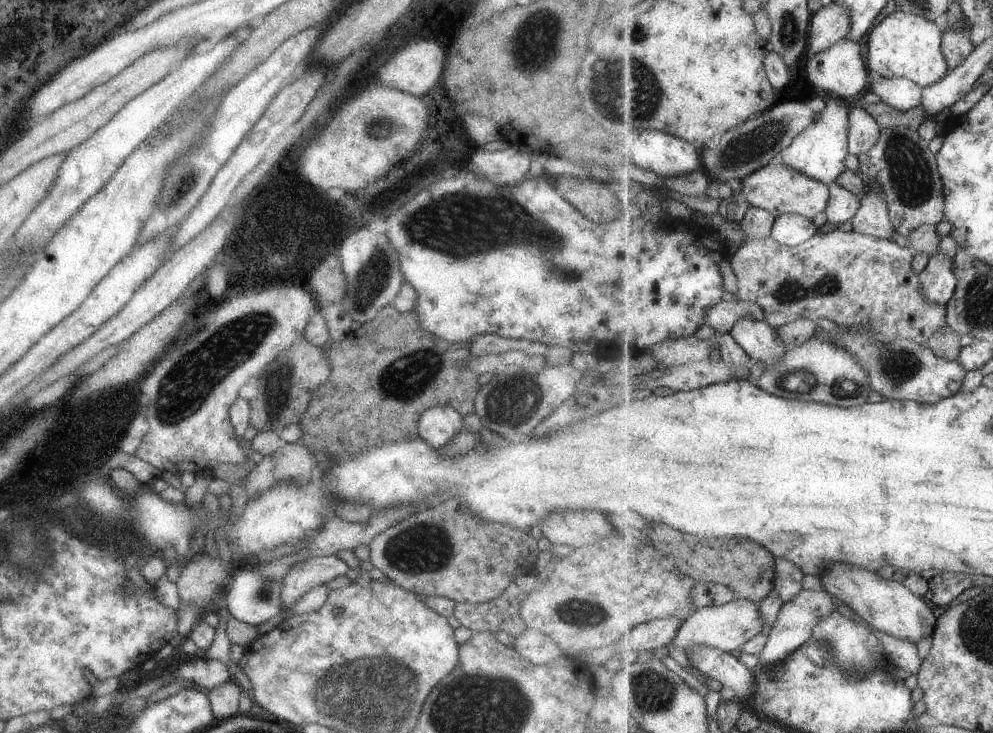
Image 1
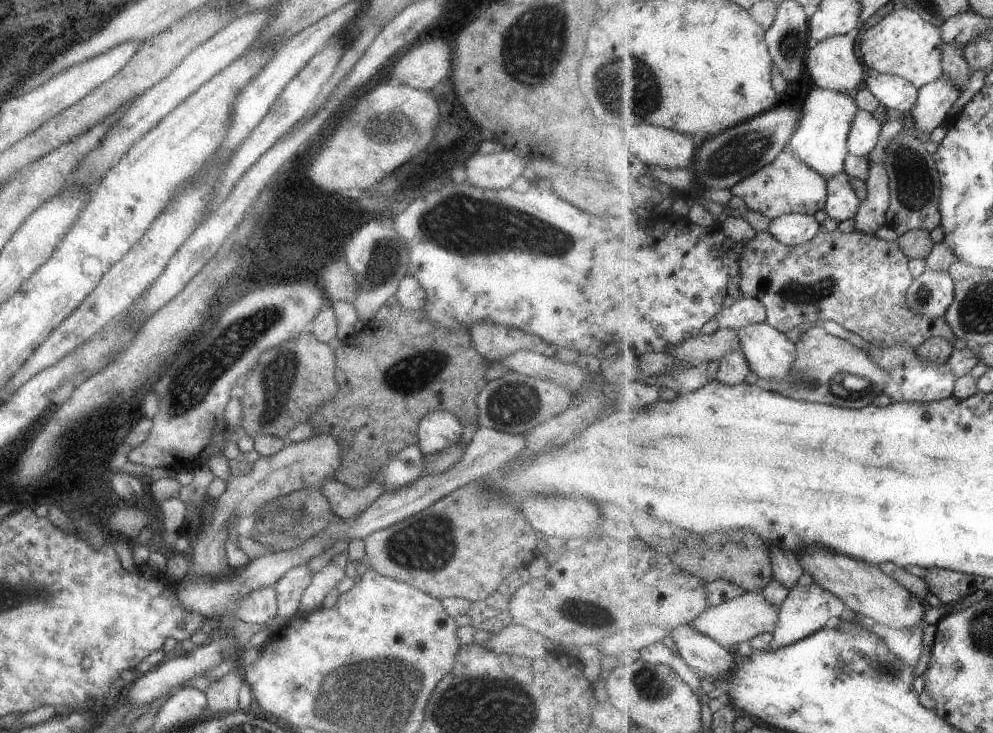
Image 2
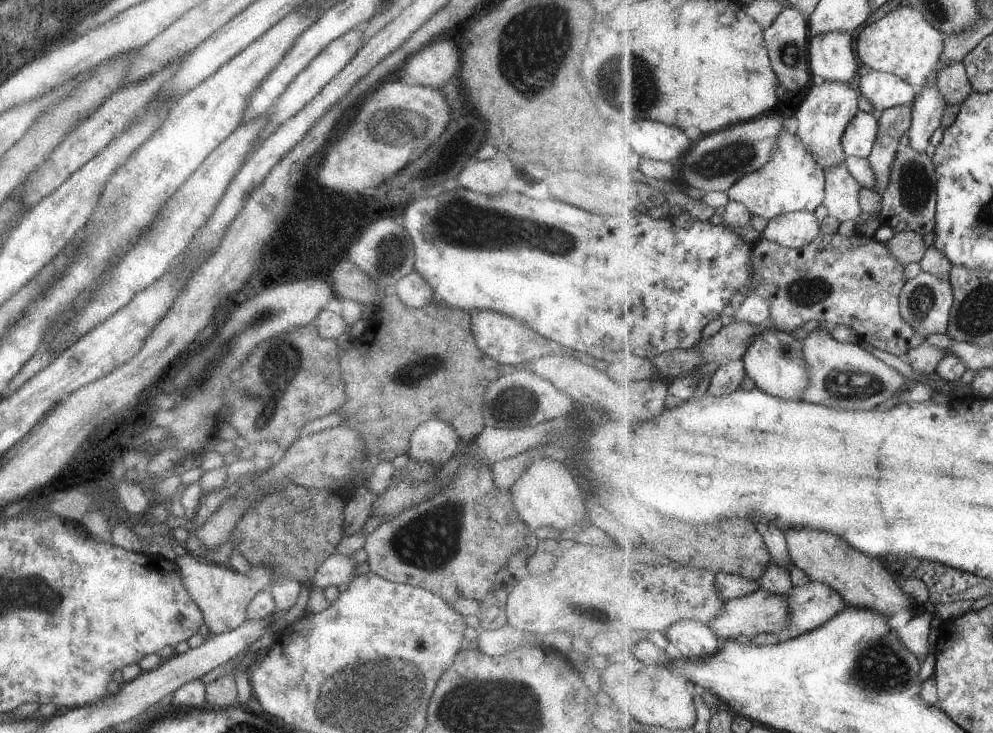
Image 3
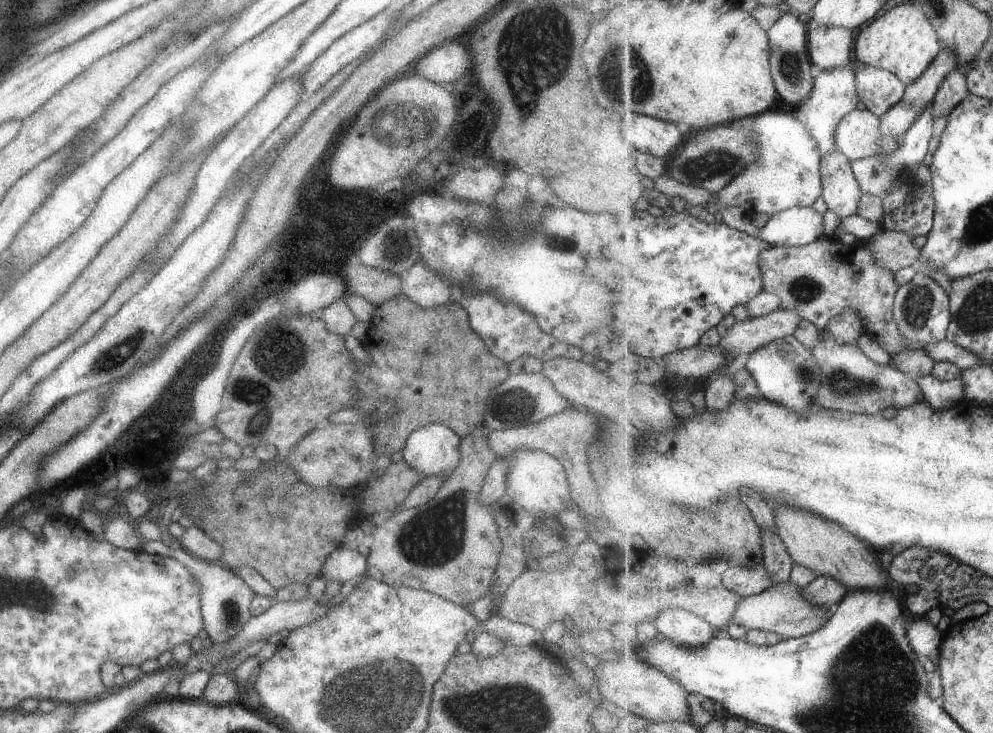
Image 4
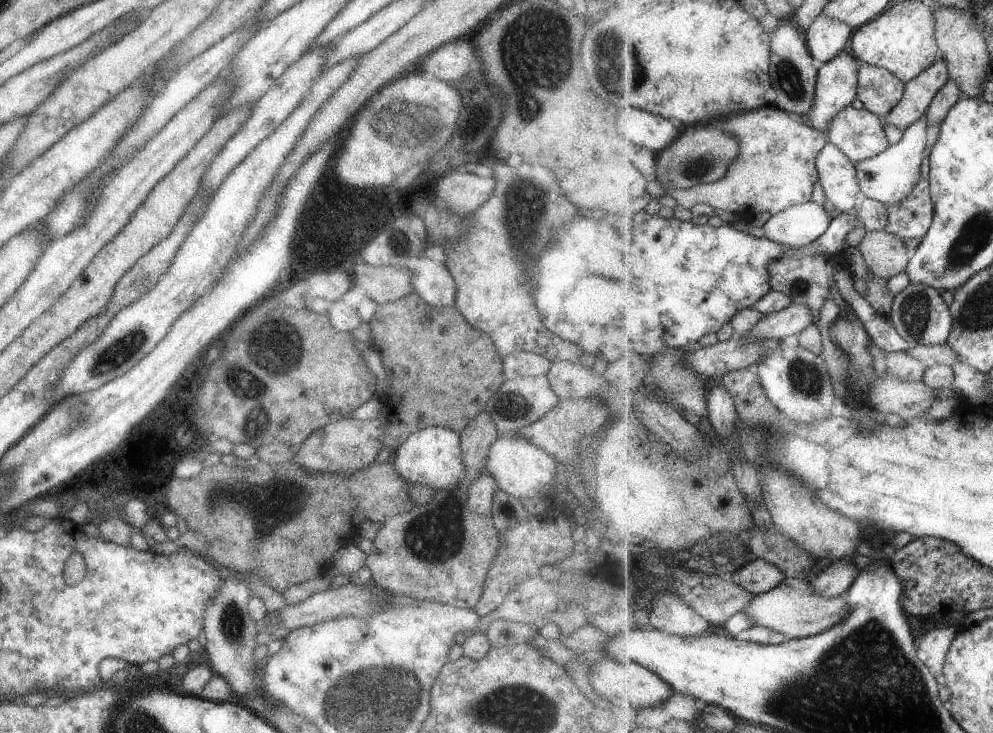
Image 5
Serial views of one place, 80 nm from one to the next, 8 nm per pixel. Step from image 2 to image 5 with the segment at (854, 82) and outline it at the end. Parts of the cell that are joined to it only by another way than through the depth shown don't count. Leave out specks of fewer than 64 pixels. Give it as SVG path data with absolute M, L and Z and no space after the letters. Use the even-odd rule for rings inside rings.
M819 13L806 32L806 43L818 65L849 50L853 27L842 20Z

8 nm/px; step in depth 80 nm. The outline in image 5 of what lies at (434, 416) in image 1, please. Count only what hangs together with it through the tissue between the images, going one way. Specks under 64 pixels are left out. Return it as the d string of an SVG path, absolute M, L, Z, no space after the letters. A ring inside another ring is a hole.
M428 425L409 434L396 446L391 462L401 481L408 485L428 486L434 493L441 489L454 489L466 476L458 433L439 425Z

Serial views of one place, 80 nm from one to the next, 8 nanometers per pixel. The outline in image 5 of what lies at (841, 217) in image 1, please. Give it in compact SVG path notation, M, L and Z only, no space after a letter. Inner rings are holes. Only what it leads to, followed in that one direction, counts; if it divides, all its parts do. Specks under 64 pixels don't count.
M828 142L817 155L816 167L819 171L820 184L826 198L833 204L837 214L849 213L861 198L860 182L856 162L852 161L838 146Z

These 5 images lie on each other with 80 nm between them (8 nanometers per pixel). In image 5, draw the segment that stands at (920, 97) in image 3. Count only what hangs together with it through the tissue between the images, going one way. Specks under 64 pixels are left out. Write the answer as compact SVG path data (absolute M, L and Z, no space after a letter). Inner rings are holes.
M924 118L909 125L909 128L903 131L901 140L891 145L885 152L882 152L876 157L865 159L856 163L858 170L858 179L860 182L861 195L869 197L887 206L901 204L906 197L910 195L912 189L915 188L916 183L919 182L921 176L921 162L923 162L923 152L927 148L927 127L928 124Z

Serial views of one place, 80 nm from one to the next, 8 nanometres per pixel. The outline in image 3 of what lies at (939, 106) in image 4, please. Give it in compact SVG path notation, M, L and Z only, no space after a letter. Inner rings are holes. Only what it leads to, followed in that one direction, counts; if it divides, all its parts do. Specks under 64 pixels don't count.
M964 62L953 63L942 68L936 84L951 106L961 105L974 91Z

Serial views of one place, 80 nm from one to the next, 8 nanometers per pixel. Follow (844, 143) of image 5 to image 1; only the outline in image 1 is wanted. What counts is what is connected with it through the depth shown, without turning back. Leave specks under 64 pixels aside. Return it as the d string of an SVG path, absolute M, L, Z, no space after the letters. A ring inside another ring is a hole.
M855 102L850 112L850 154L867 154L881 138L882 129L877 120Z

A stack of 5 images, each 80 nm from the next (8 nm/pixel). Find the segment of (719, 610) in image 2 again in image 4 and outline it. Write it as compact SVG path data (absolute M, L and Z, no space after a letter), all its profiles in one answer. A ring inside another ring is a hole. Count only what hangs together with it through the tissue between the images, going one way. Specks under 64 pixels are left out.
M783 581L771 585L758 595L741 598L729 624L739 624L746 631L766 630L780 634L784 639L801 638L818 631L827 621L829 614L814 609L804 597L803 588L793 582Z

